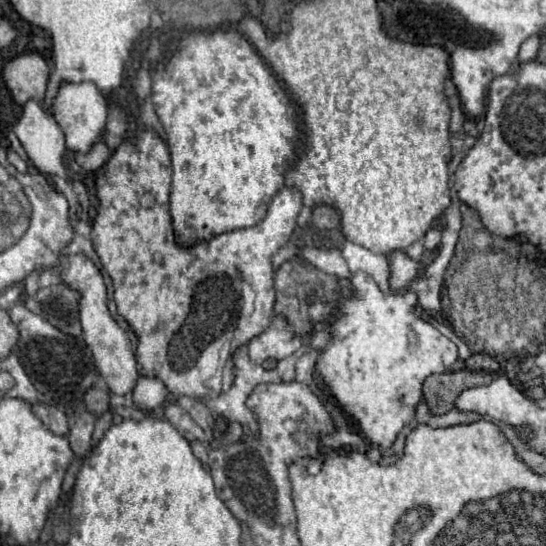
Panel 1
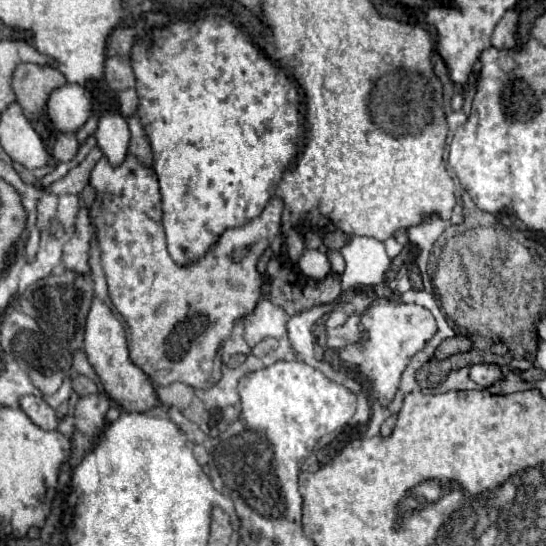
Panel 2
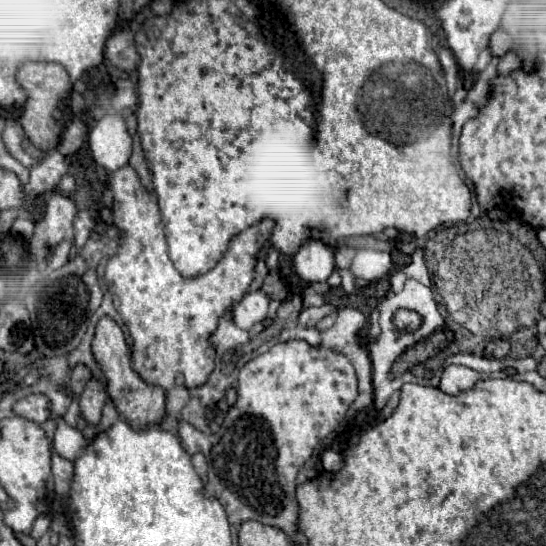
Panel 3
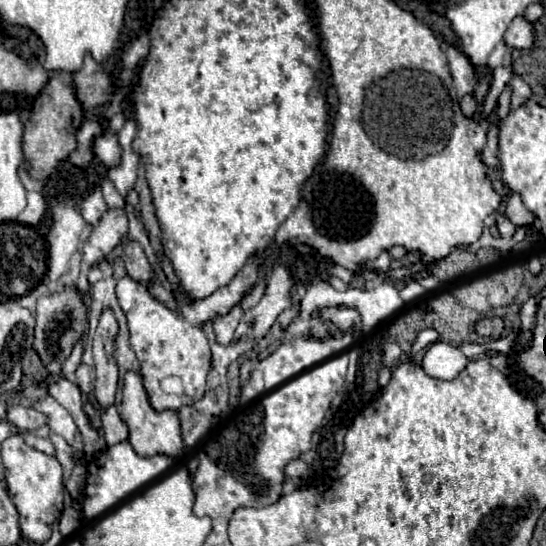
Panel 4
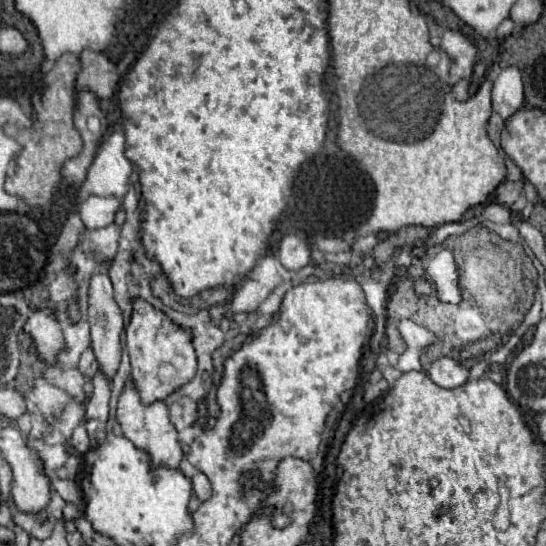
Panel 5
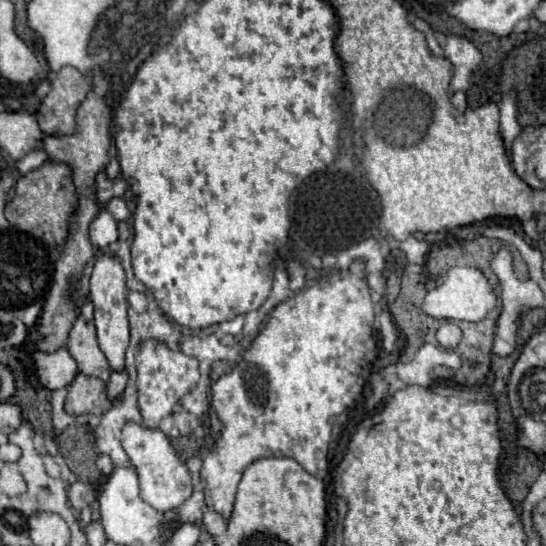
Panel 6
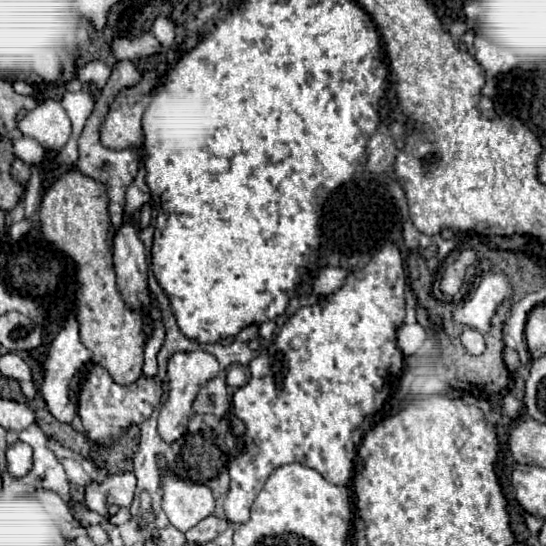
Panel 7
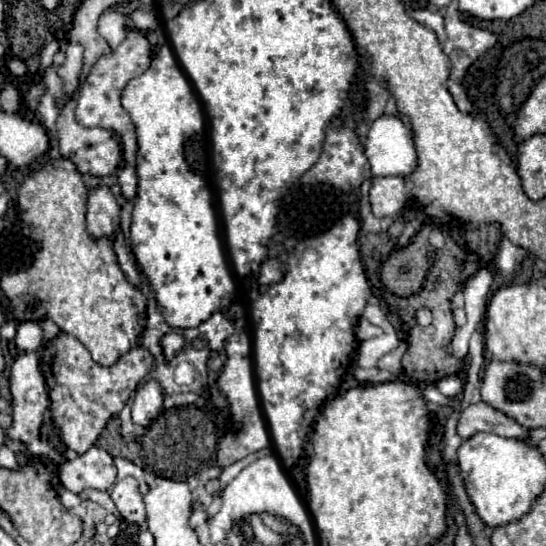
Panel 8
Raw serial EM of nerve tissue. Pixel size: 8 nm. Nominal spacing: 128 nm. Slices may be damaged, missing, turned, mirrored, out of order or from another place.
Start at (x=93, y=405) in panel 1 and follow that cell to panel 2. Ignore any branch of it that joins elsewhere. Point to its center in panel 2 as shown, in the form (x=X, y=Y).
(x=83, y=386)

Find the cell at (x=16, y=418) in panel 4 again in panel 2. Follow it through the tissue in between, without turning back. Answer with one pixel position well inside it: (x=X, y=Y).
(x=35, y=408)

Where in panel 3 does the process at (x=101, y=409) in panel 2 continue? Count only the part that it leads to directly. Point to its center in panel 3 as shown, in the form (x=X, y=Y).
(x=91, y=402)

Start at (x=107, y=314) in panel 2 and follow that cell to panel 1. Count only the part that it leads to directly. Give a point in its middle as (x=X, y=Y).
(x=116, y=361)

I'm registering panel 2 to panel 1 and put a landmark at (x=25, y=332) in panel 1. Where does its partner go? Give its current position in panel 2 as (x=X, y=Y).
(x=19, y=332)

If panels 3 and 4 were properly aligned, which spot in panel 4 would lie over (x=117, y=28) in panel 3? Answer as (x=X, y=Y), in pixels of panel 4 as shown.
(x=119, y=32)

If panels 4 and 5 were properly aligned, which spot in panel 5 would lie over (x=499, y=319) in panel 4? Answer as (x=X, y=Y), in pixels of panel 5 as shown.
(x=509, y=336)

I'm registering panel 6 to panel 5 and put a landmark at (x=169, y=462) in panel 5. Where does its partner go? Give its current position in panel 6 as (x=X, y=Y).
(x=174, y=479)

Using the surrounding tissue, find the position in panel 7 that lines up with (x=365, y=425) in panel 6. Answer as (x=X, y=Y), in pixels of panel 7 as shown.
(x=387, y=434)

